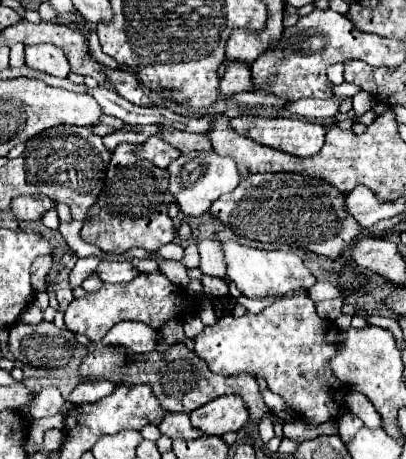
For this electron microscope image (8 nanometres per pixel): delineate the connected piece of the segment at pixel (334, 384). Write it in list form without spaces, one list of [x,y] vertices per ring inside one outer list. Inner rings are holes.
[[[291,297],[291,299],[283,299],[269,305],[261,313],[245,313],[241,317],[235,317],[235,315],[221,317],[215,325],[205,327],[193,339],[193,343],[195,343],[195,353],[207,361],[213,373],[233,375],[241,371],[251,371],[257,377],[263,377],[267,381],[267,387],[273,393],[281,395],[293,409],[313,419],[311,425],[319,425],[347,411],[345,395],[349,389],[333,375],[329,367],[329,357],[333,357],[337,351],[337,335],[339,335],[337,327],[331,321],[325,321],[317,315],[315,305],[309,297]],[[331,409],[337,409],[337,413],[331,415]]]

